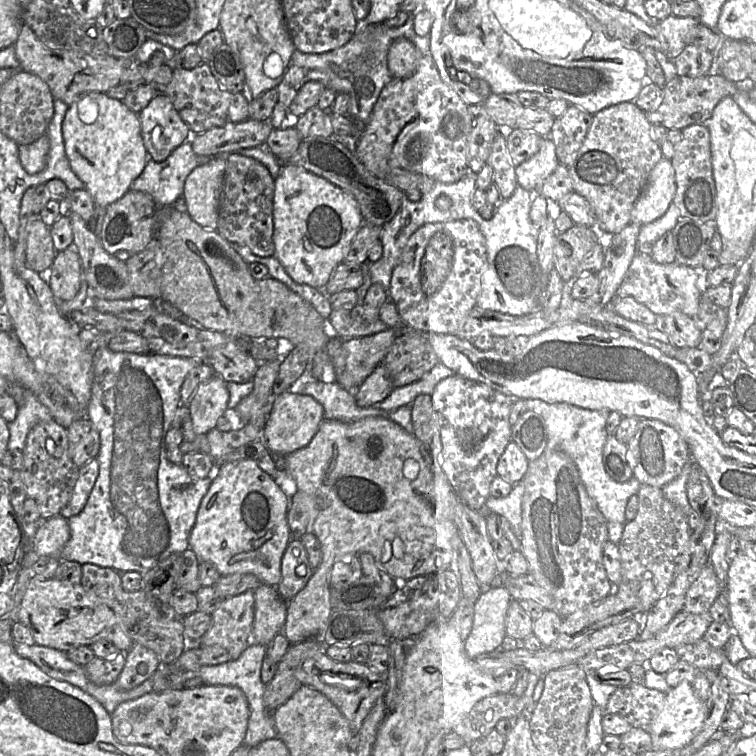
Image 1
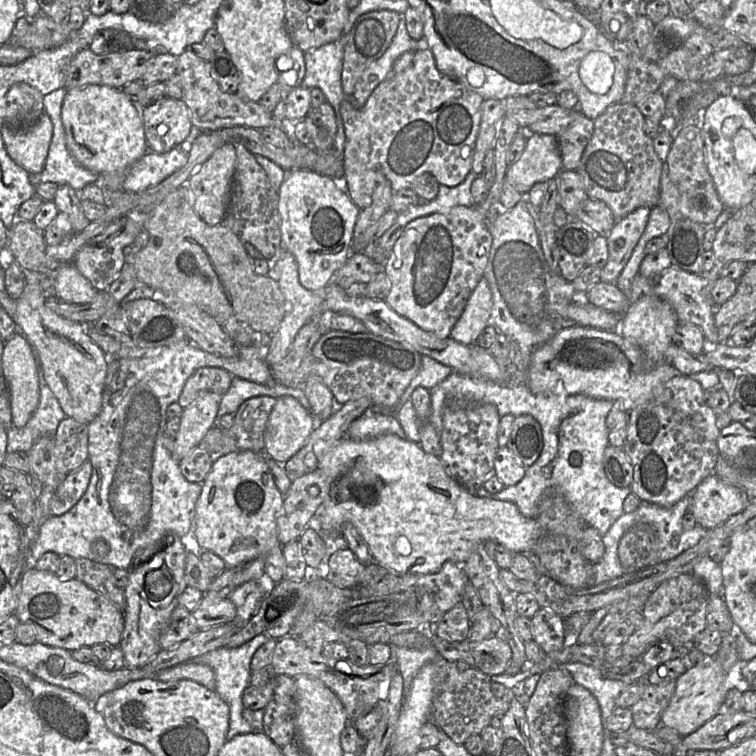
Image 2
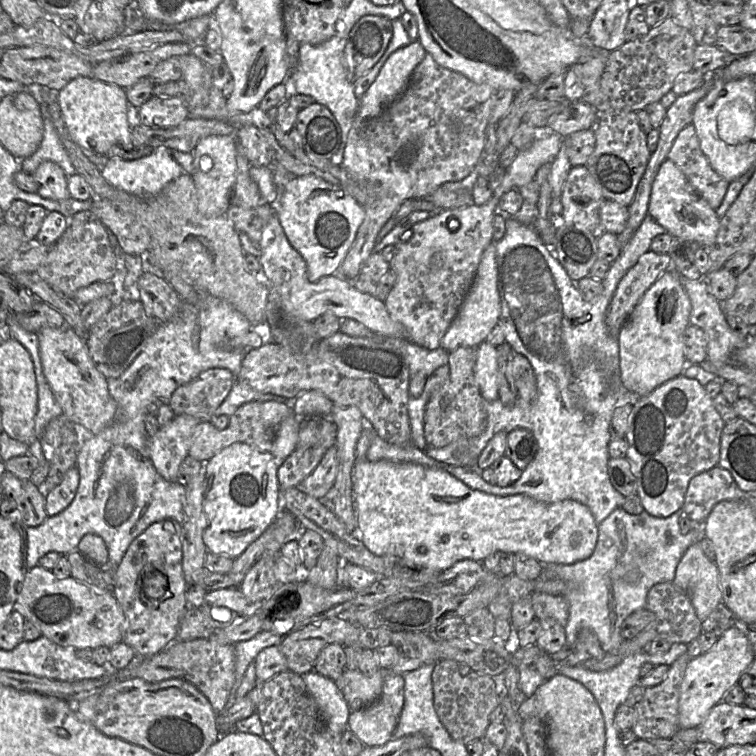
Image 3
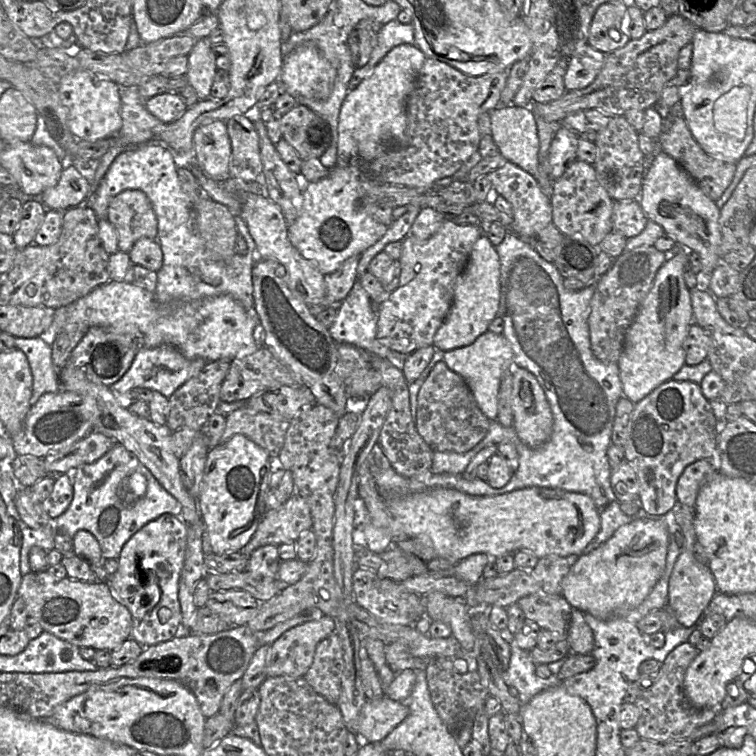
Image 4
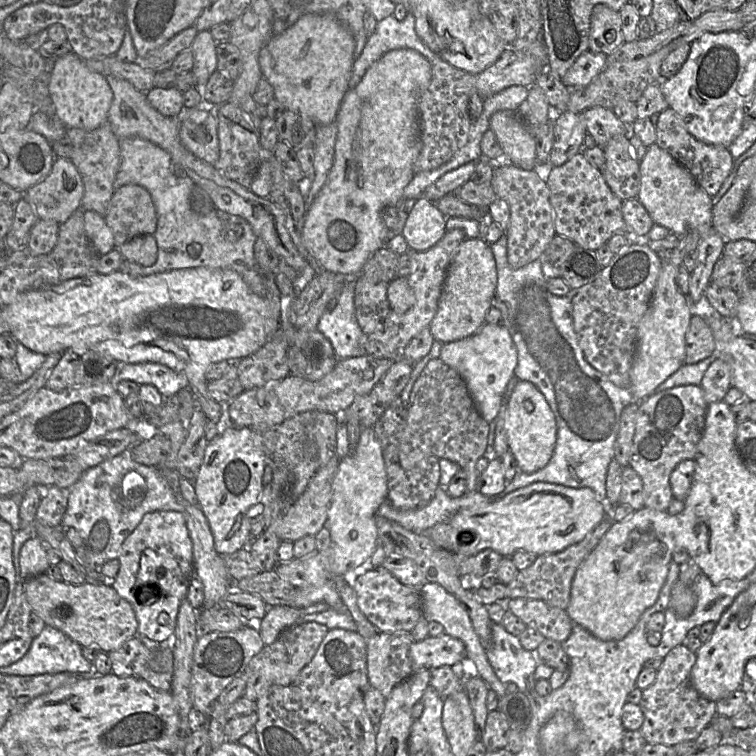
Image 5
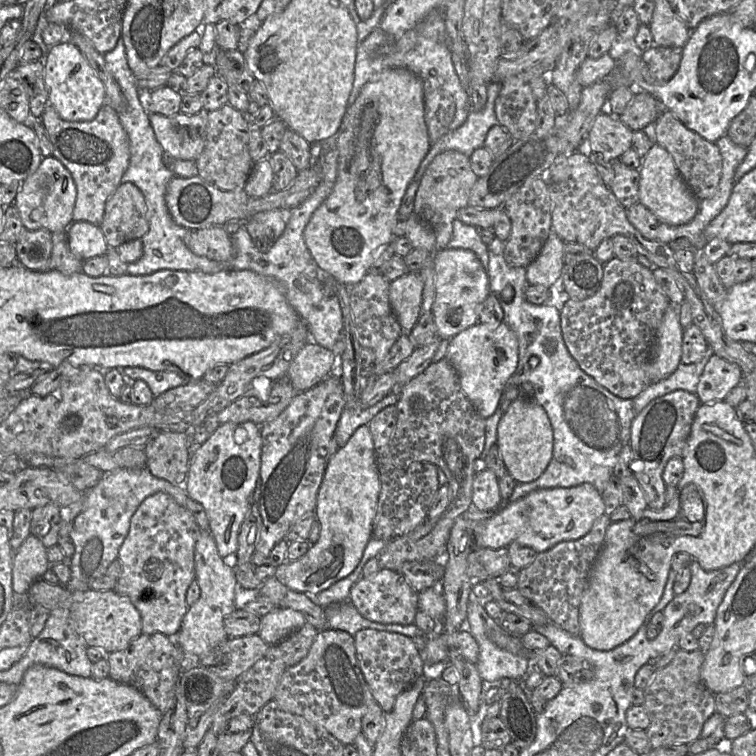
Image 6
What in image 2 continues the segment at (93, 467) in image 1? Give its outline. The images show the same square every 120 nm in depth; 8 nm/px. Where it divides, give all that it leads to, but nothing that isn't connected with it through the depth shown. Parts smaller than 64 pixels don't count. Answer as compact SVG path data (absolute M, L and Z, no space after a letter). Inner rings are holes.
M86 460L64 478L50 500L51 516L61 516L80 500L87 489L91 473L92 465Z

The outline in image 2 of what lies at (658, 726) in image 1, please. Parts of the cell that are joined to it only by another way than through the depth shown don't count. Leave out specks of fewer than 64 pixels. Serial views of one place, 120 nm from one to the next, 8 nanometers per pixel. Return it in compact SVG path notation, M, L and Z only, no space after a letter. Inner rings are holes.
M707 656L701 664L689 667L675 681L675 691L668 707L662 714L661 725L673 728L685 737L719 713L731 687L730 676L724 671L716 656Z

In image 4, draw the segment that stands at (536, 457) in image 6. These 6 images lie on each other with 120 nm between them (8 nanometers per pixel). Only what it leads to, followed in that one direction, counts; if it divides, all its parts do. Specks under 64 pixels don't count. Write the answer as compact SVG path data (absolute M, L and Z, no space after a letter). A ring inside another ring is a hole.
M516 366L512 376L512 427L522 443L532 449L538 448L552 434L550 405L532 373Z

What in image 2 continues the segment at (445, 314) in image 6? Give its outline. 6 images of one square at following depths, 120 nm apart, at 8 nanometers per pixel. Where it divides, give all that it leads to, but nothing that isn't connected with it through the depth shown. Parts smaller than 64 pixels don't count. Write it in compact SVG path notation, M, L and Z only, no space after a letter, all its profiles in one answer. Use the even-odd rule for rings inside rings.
M483 277L468 299L449 337L464 345L476 343L480 333L490 323L492 306L492 293L487 279Z

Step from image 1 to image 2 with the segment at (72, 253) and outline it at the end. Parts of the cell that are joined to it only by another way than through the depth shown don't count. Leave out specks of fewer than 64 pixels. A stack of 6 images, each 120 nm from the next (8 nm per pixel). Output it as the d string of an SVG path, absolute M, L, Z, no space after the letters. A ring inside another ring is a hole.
M73 262L62 264L54 279L56 296L71 304L87 304L96 296L97 290L77 270Z

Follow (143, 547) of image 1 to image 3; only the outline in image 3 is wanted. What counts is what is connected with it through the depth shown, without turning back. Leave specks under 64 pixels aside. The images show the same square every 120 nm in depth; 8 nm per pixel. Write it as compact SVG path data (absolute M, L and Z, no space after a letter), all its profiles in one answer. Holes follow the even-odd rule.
M201 294L198 304L184 303L174 318L161 322L142 352L119 377L107 379L108 391L117 404L116 415L113 421L99 433L93 435L87 432L75 465L79 471L79 485L69 506L54 516L47 516L39 526L26 527L26 567L28 569L38 566L40 558L48 552L54 551L60 555L68 555L78 551L80 540L84 535L90 533L104 540L109 561L118 565L131 542L151 524L172 519L182 525L186 488L177 481L166 481L156 471L149 458L148 436L145 428L148 406L157 398L169 399L178 387L190 382L201 372L210 368L225 368L236 377L249 349L220 348L220 344L229 343L230 339L248 333L251 326L248 320L226 301L208 294Z

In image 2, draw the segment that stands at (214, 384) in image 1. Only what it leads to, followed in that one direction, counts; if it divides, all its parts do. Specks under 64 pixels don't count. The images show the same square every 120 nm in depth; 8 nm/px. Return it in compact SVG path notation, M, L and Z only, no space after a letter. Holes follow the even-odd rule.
M204 392L183 409L180 425L174 437L172 458L179 462L197 447L207 431L215 425L222 395Z

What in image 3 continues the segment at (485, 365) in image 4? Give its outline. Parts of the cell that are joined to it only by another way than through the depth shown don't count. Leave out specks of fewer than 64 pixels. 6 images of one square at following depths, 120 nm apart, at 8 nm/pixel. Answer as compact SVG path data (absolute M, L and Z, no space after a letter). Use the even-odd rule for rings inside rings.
M482 342L477 346L474 378L482 398L494 401L498 398L498 363L496 347Z

